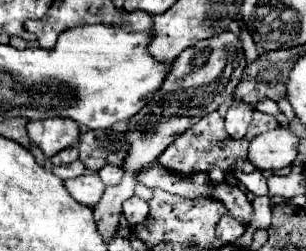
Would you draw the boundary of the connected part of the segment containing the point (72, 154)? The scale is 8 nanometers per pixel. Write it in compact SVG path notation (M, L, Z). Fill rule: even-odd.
M67 148L67 150L61 150L59 154L55 154L51 158L53 164L71 164L77 160L77 148Z

